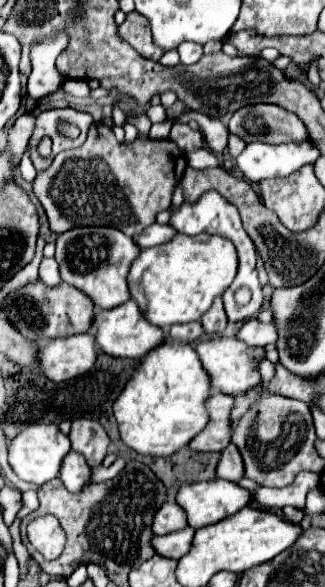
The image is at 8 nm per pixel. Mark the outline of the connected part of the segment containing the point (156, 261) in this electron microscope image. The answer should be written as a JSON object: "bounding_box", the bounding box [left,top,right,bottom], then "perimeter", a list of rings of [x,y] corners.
{"bounding_box":[128,234,238,330],"perimeter":[[[176,234],[164,246],[140,250],[140,256],[128,272],[128,286],[146,320],[166,330],[178,322],[200,320],[214,298],[222,296],[222,292],[232,284],[236,272],[238,256],[230,240],[212,234]]]}

